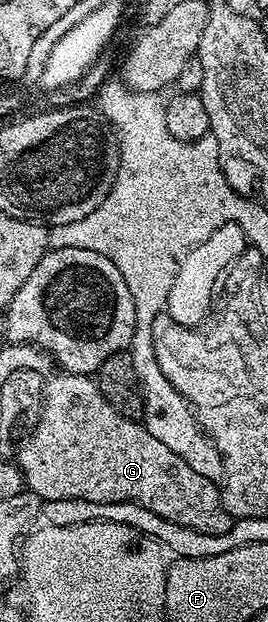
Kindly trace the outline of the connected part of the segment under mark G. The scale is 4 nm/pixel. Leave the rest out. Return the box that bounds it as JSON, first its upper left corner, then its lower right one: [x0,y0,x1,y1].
[17,373,233,534]

